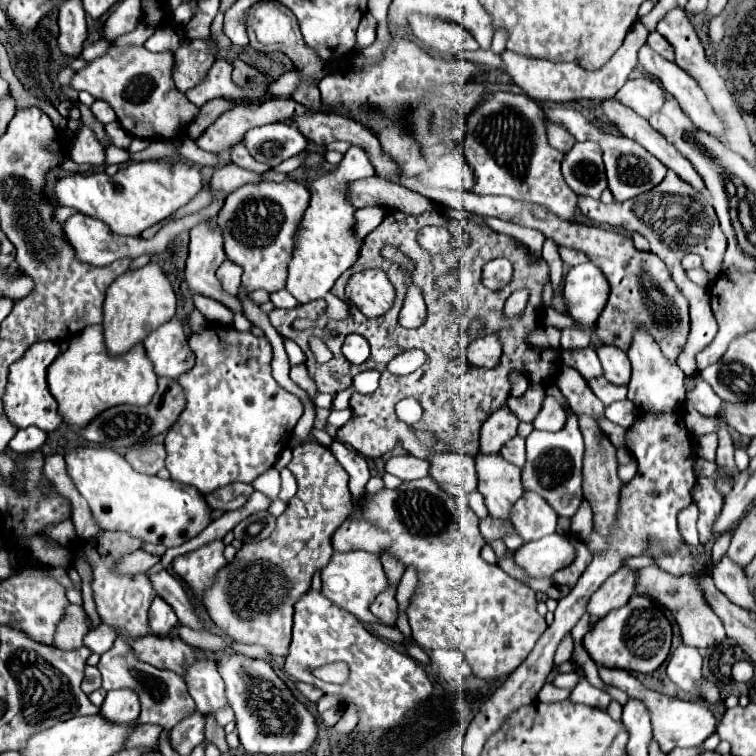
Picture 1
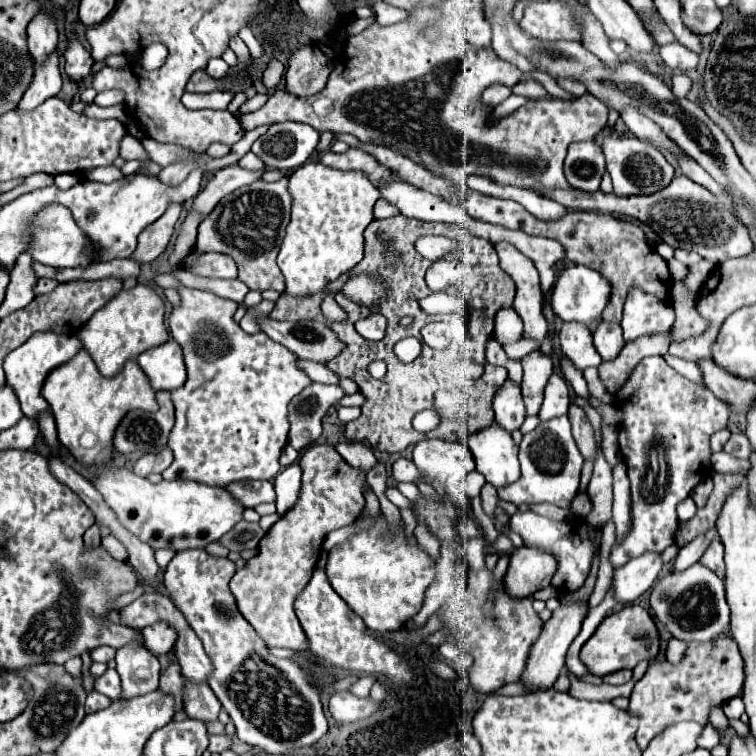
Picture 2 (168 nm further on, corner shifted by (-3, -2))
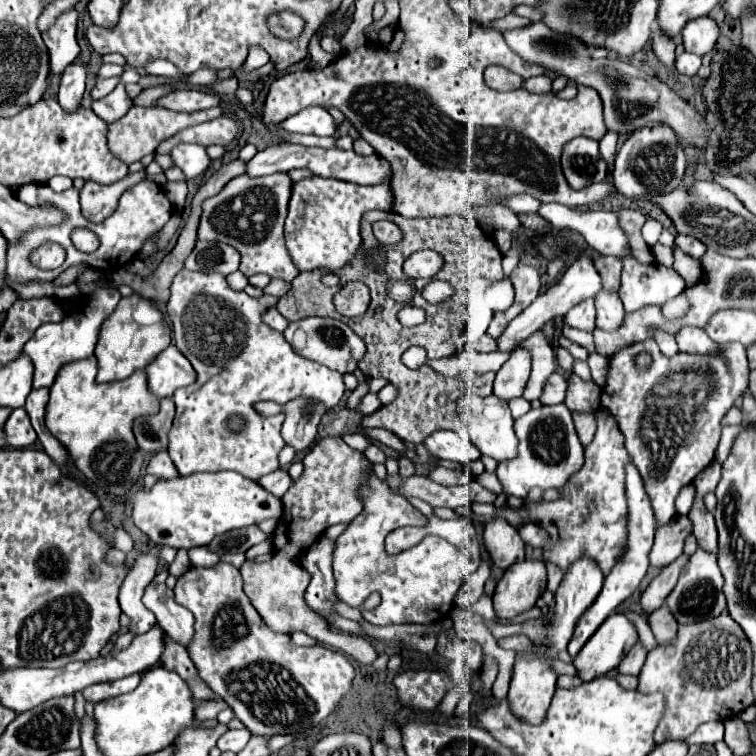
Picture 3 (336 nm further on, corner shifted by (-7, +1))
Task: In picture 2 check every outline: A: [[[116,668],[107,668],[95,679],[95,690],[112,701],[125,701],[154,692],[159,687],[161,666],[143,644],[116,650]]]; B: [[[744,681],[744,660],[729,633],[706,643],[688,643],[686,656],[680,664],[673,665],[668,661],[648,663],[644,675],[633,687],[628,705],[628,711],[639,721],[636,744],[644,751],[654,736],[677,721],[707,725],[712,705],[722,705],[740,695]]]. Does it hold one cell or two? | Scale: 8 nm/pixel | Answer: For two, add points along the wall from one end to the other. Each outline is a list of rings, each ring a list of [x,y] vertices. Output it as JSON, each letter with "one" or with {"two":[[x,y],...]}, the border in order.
{"A":{"two":[[114,670],[118,673],[121,683],[116,700]]},"B":"one"}

